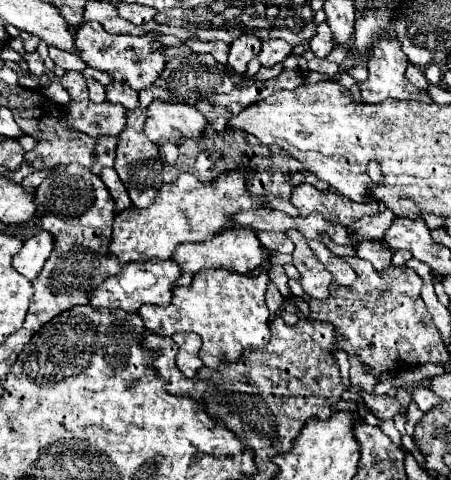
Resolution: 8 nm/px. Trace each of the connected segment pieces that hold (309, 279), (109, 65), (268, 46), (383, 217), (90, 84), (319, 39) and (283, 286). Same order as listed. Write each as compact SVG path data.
M289 229L285 235L295 243L293 251L293 265L301 273L301 287L311 299L325 299L329 297L329 283L333 281L333 275L323 267L323 263L313 255L313 251L307 245L307 239L301 237L301 233Z
M89 21L77 29L75 37L77 37L77 49L81 49L81 59L89 67L95 67L113 75L115 81L127 83L135 91L149 89L161 77L167 63L165 55L161 53L165 45L157 39L155 33L145 33L139 37L111 35L111 33L105 33L105 29L101 29L101 25L97 25L95 21Z
M269 39L263 43L263 49L259 53L259 61L263 67L273 67L275 63L281 63L285 57L291 55L291 45L281 39Z
M385 209L377 215L353 221L353 225L347 225L347 229L351 233L351 247L355 247L363 241L383 239L383 235L389 229L389 225L393 223L393 219L395 219L395 213L389 213L389 209Z
M87 79L87 89L89 89L89 101L93 101L93 103L105 101L105 87L99 81Z
M321 23L317 27L317 35L309 41L309 47L315 53L315 57L321 57L321 59L331 53L331 49L335 45L333 45L333 35L331 35L331 29L327 23Z
M271 265L271 267L267 267L267 273L269 273L269 279L277 285L277 289L281 291L281 295L283 297L291 297L291 291L289 291L289 287L287 287L287 281L289 281L289 277L287 277L287 273L285 273L285 269L283 267L277 267L277 265Z

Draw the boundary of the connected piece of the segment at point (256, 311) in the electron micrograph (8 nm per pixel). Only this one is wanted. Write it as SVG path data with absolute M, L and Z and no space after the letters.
M203 271L187 287L175 287L167 307L143 305L137 313L151 333L171 337L177 331L193 331L203 339L201 361L207 367L219 367L221 361L237 361L245 349L263 347L269 337L269 309L265 305L267 273L259 277L237 275L229 271Z

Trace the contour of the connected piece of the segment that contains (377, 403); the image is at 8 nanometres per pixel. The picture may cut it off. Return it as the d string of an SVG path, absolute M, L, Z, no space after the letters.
M361 391L361 397L365 401L365 405L371 409L371 413L377 417L377 419L393 419L397 413L399 413L399 401L393 399L393 397L379 397L379 395L369 395L365 391Z

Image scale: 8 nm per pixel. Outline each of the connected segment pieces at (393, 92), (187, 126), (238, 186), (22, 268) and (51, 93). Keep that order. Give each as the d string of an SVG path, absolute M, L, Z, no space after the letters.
M383 33L381 37L377 37L377 41L371 45L371 53L369 53L369 59L367 59L367 71L369 71L369 77L367 81L361 83L361 95L363 95L363 101L365 103L381 103L385 99L395 99L395 101L423 101L423 103L433 103L433 99L417 89L415 85L411 85L405 77L405 69L407 69L409 61L405 57L405 53L401 51L401 43L395 35L391 33Z
M151 101L143 129L153 143L179 143L185 137L201 137L205 123L205 117L193 105Z
M241 167L237 171L231 173L223 173L213 185L203 185L201 181L197 181L195 175L191 173L181 173L181 177L171 183L171 185L163 185L155 197L155 201L145 207L145 209L125 209L123 213L117 213L115 221L113 221L113 237L109 243L109 251L121 261L121 263L129 263L129 261L147 261L147 259L171 259L175 247L179 243L199 243L205 241L207 237L213 237L215 233L219 233L221 229L225 229L229 225L229 217L237 211L243 209L253 209L259 207L261 201L257 197L251 197L245 189L245 175L249 175L251 171Z
M41 231L39 235L25 241L21 251L13 257L13 267L17 269L17 273L21 273L23 277L29 277L29 281L33 281L39 275L39 271L43 269L43 263L47 261L51 249L53 249L51 233Z
M51 83L51 85L45 89L45 97L47 97L49 101L53 101L55 105L67 105L67 103L71 103L71 97L69 97L69 93L63 89L61 83Z

